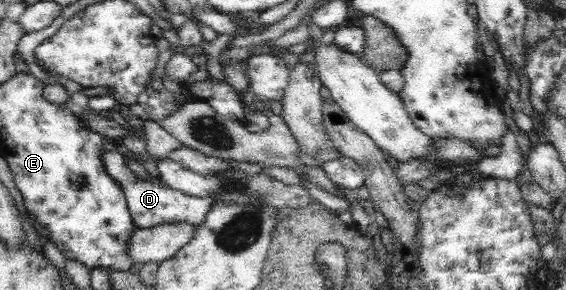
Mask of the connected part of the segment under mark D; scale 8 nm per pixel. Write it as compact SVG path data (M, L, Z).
M119 150L110 151L105 155L105 166L108 173L116 182L120 183L125 191L132 219L136 223L136 228L147 229L153 226L169 223L169 222L187 222L196 226L201 225L207 217L208 212L212 208L212 199L194 198L186 194L172 190L164 181L153 178L148 175L146 177L136 176L128 167L127 159L121 155Z

